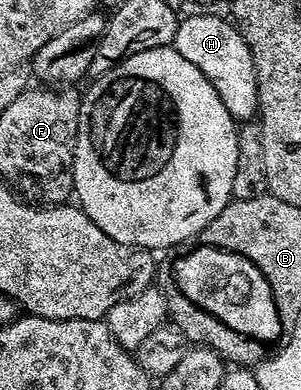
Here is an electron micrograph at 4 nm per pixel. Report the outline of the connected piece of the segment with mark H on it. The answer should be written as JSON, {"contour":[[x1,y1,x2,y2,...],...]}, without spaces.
{"contour":[[210,16,183,18,176,29,172,46,180,53,180,57,184,57,184,61,192,61,192,65,196,65,196,69,200,69,200,73,212,81,216,93,220,93,220,101,224,101,224,109,232,113,234,120,255,118,258,110,258,86,252,53,230,19]]}

